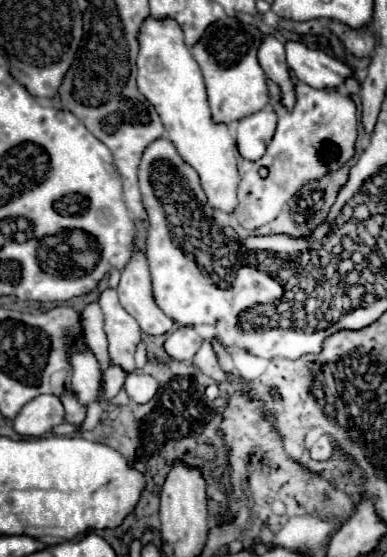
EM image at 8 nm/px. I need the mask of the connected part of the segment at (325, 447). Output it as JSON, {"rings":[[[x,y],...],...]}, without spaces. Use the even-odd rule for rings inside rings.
{"rings":[[[321,436],[311,448],[309,448],[309,454],[313,460],[329,460],[333,456],[333,446],[331,446],[331,440],[329,436]]]}

